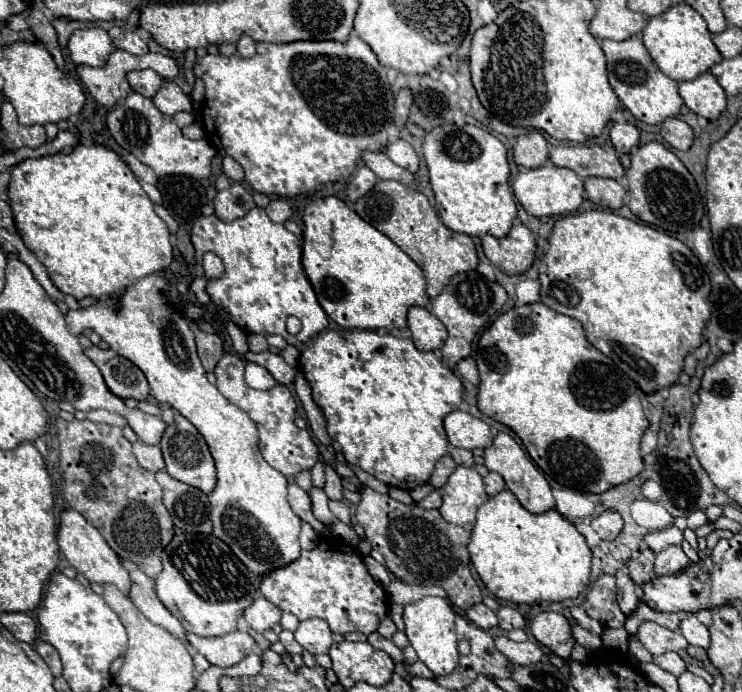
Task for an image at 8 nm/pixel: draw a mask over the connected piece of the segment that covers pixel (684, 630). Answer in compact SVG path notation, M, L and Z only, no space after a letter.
M685 614L681 620L681 634L691 646L709 648L709 630L697 620L697 614Z

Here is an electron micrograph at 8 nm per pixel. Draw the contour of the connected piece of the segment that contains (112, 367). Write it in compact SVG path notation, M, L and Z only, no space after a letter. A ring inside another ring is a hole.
M91 346L85 350L85 356L95 362L95 366L101 370L107 388L119 396L119 398L135 398L145 400L149 396L149 384L145 374L127 358L119 356L113 350L101 350L97 346Z

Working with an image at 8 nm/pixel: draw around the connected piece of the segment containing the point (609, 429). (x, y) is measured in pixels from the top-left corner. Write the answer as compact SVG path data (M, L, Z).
M543 302L515 306L483 332L475 360L481 374L479 410L509 426L549 478L579 492L601 494L633 480L643 470L639 442L649 422L641 406L641 390L619 366L587 342L577 320L551 310Z

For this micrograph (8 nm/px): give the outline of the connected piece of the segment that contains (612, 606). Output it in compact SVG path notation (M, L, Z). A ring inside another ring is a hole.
M603 574L591 586L591 590L583 602L583 610L591 618L597 618L605 628L621 628L625 616L619 610L615 596L617 596L615 594L615 578Z

